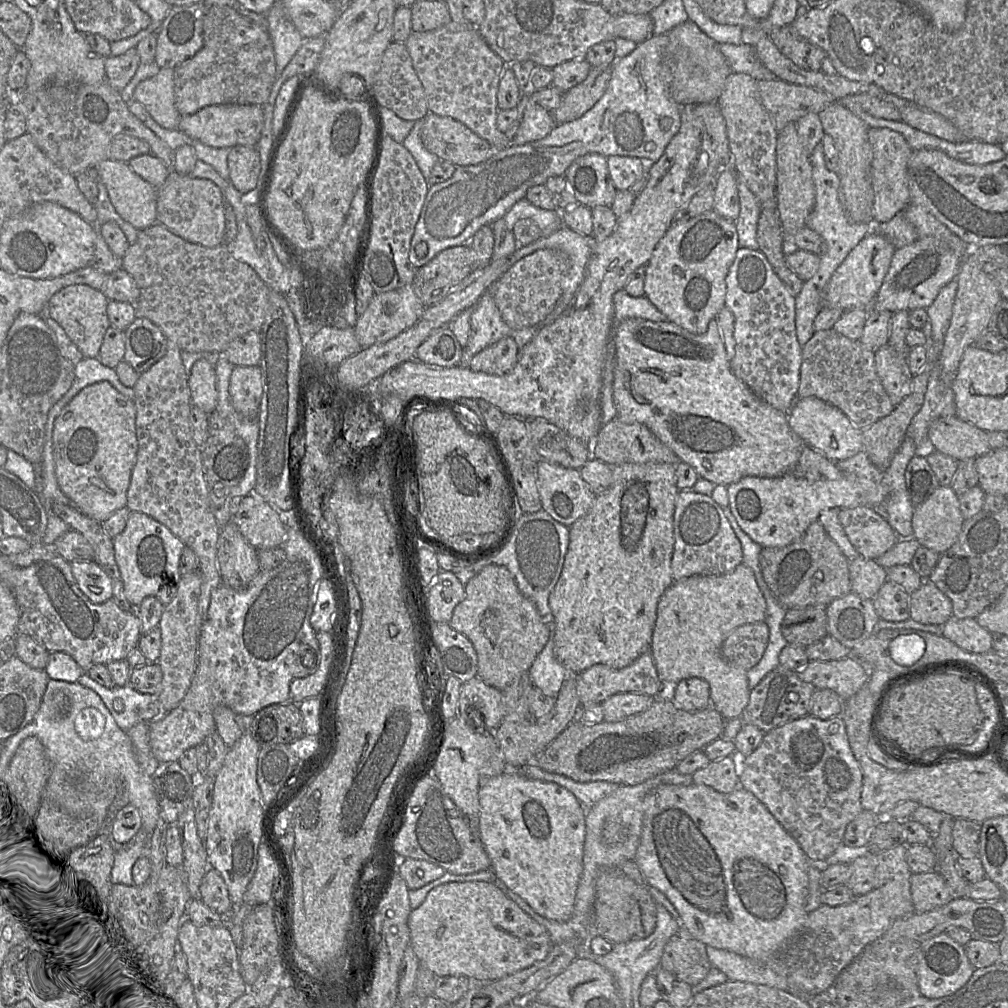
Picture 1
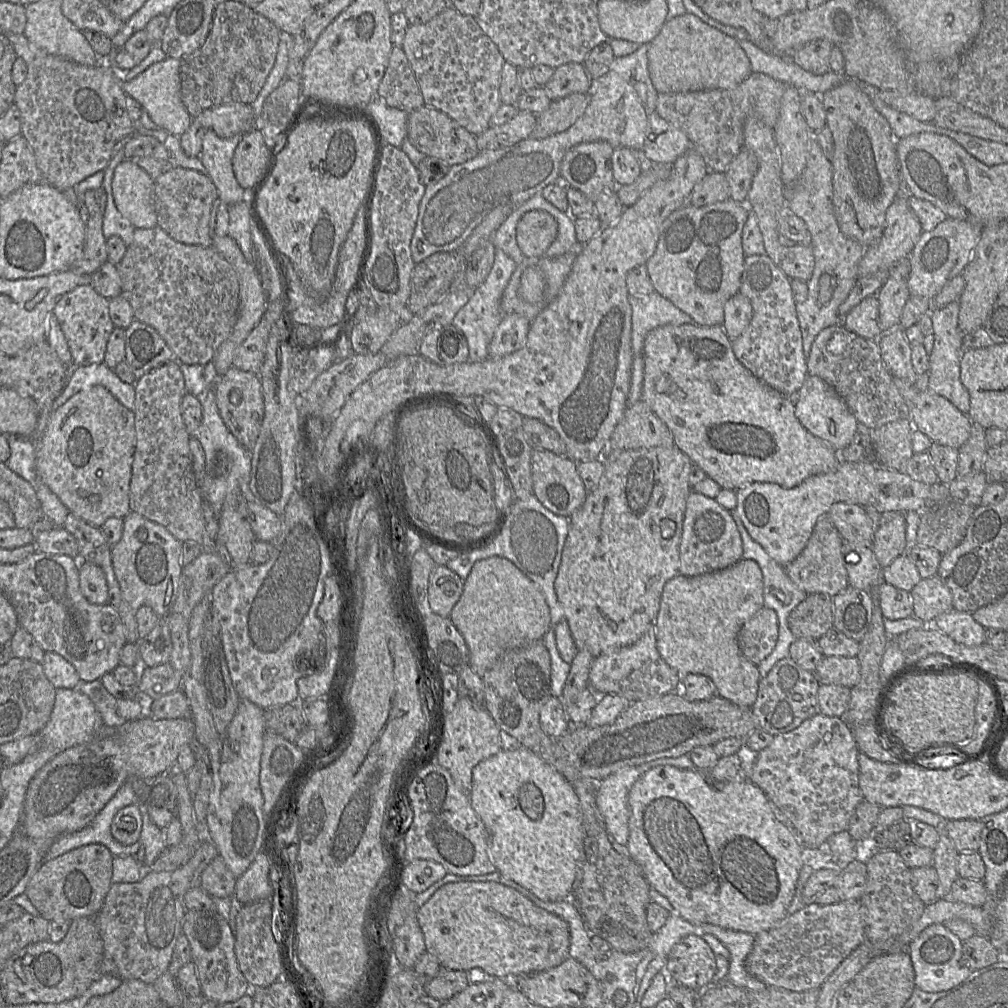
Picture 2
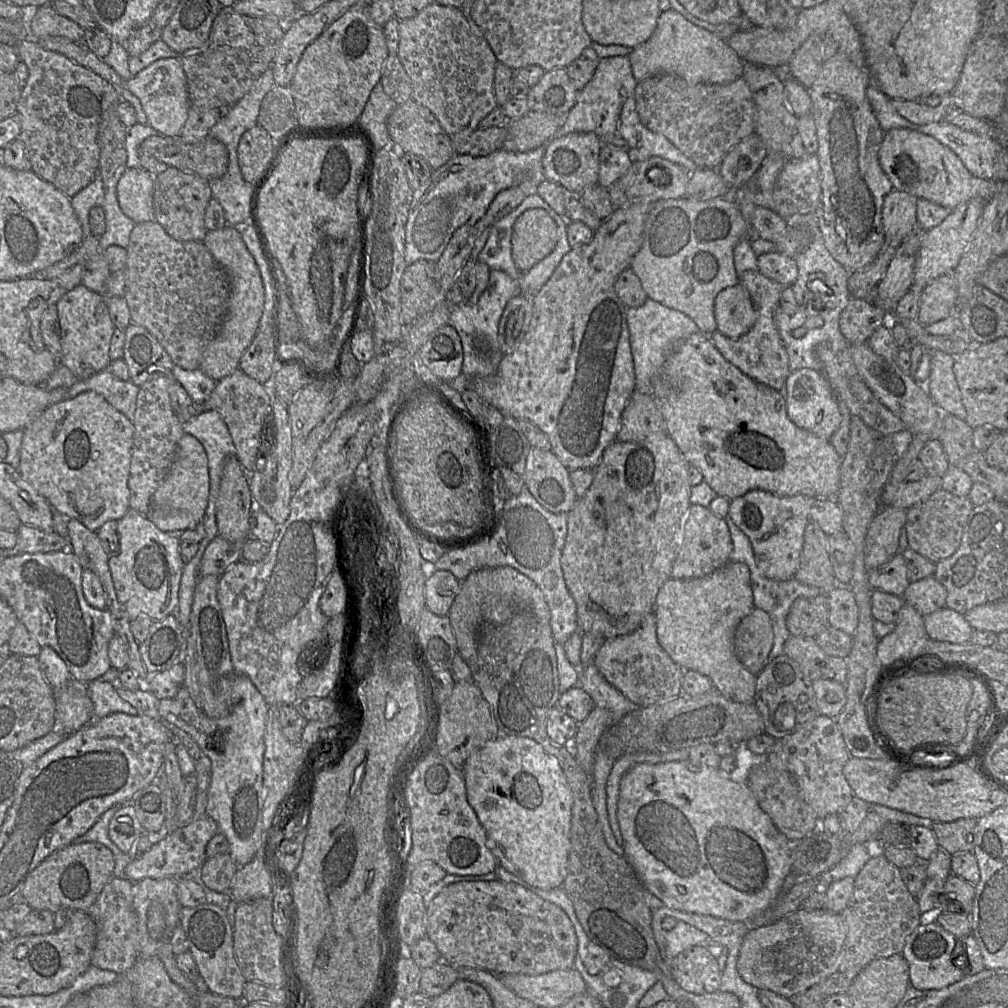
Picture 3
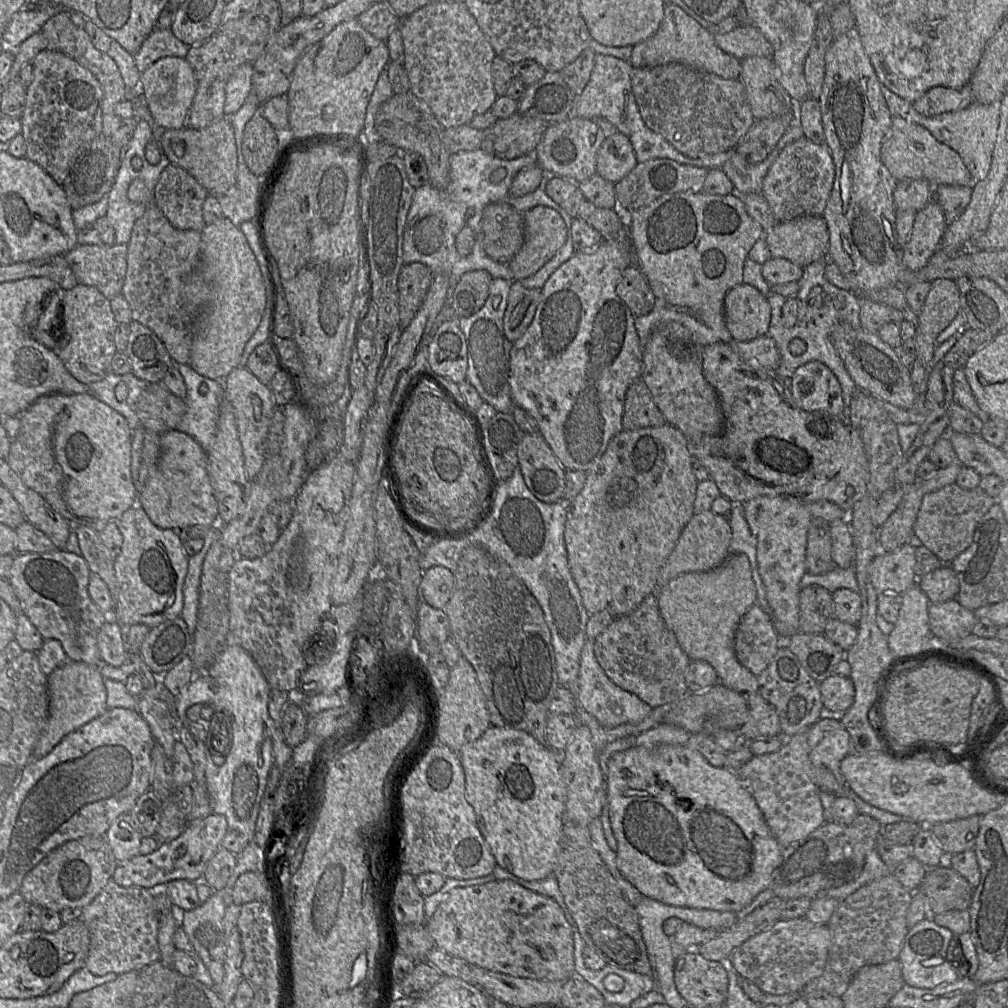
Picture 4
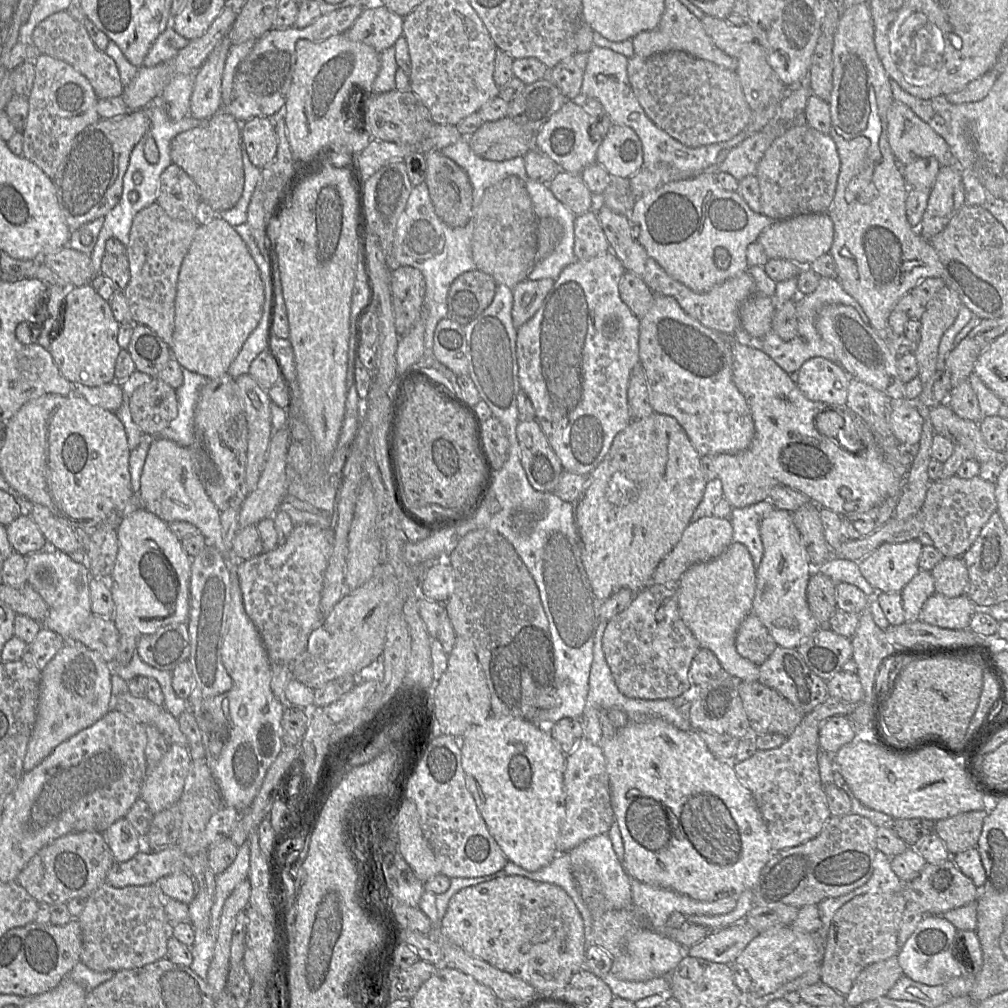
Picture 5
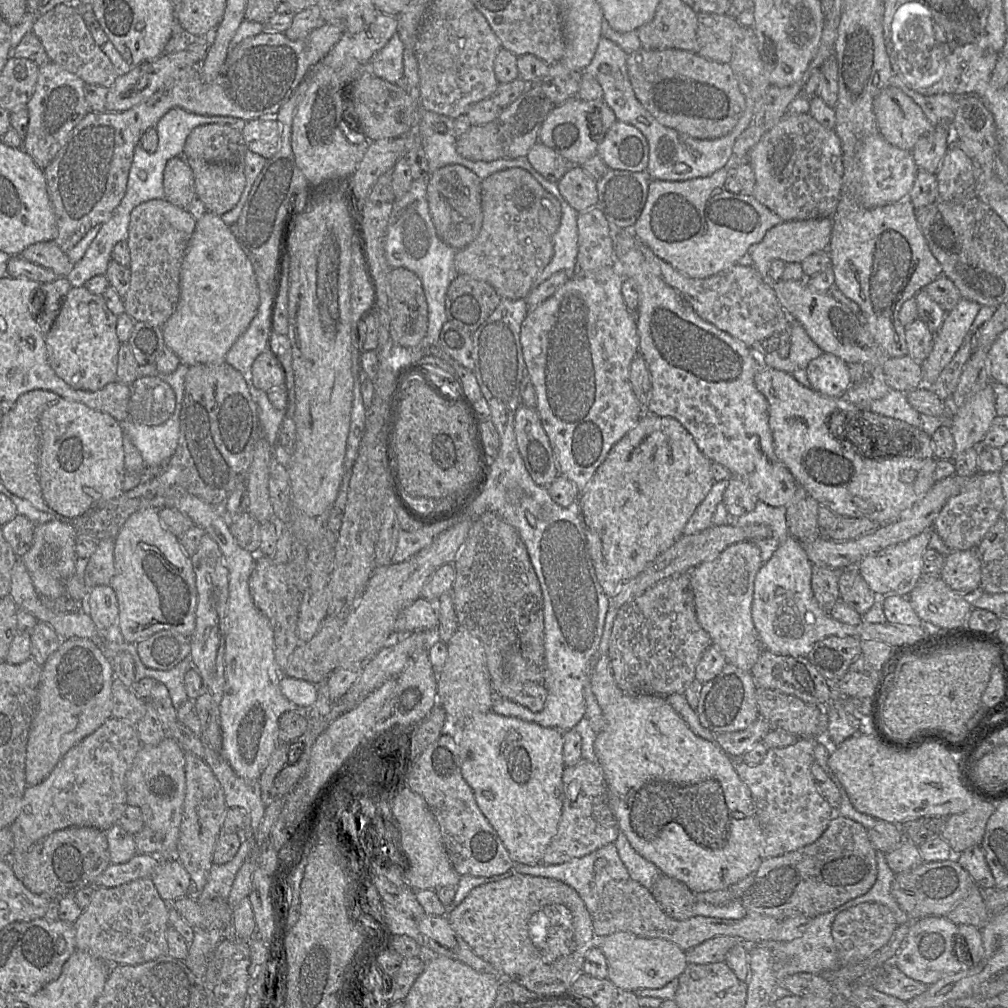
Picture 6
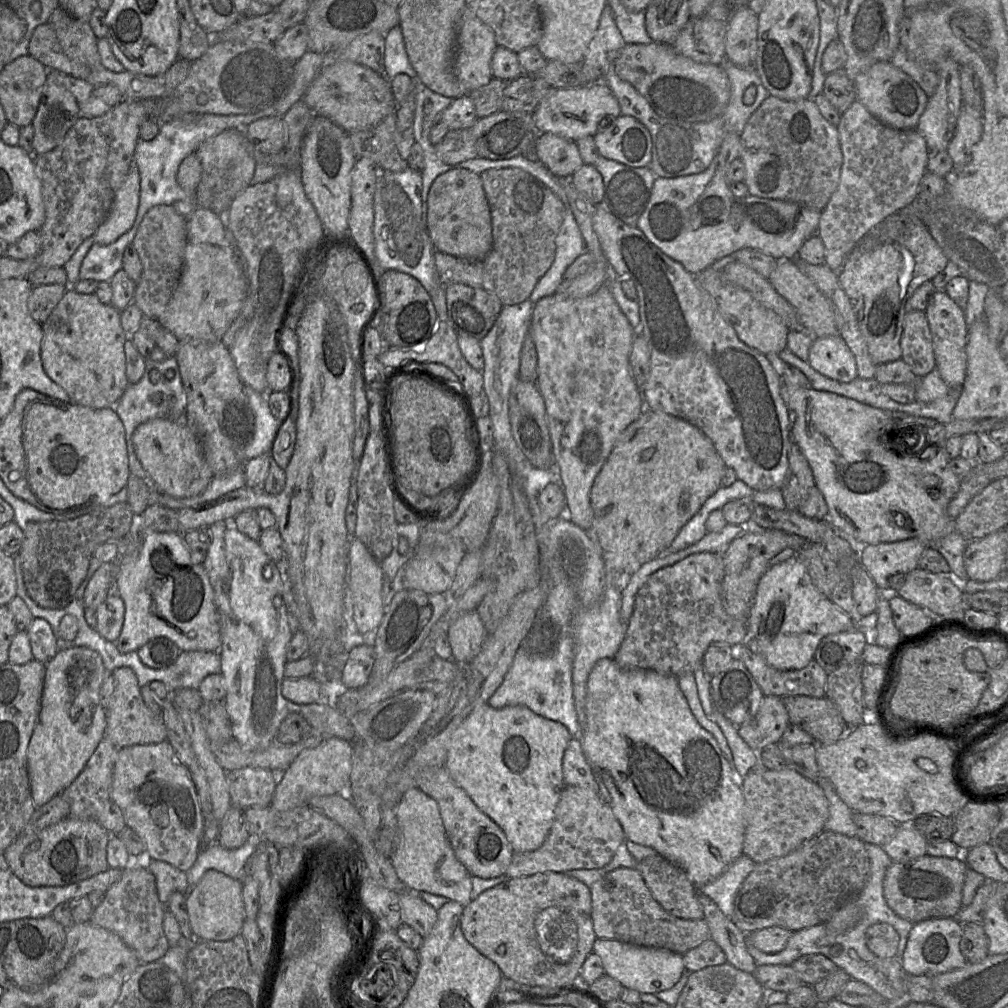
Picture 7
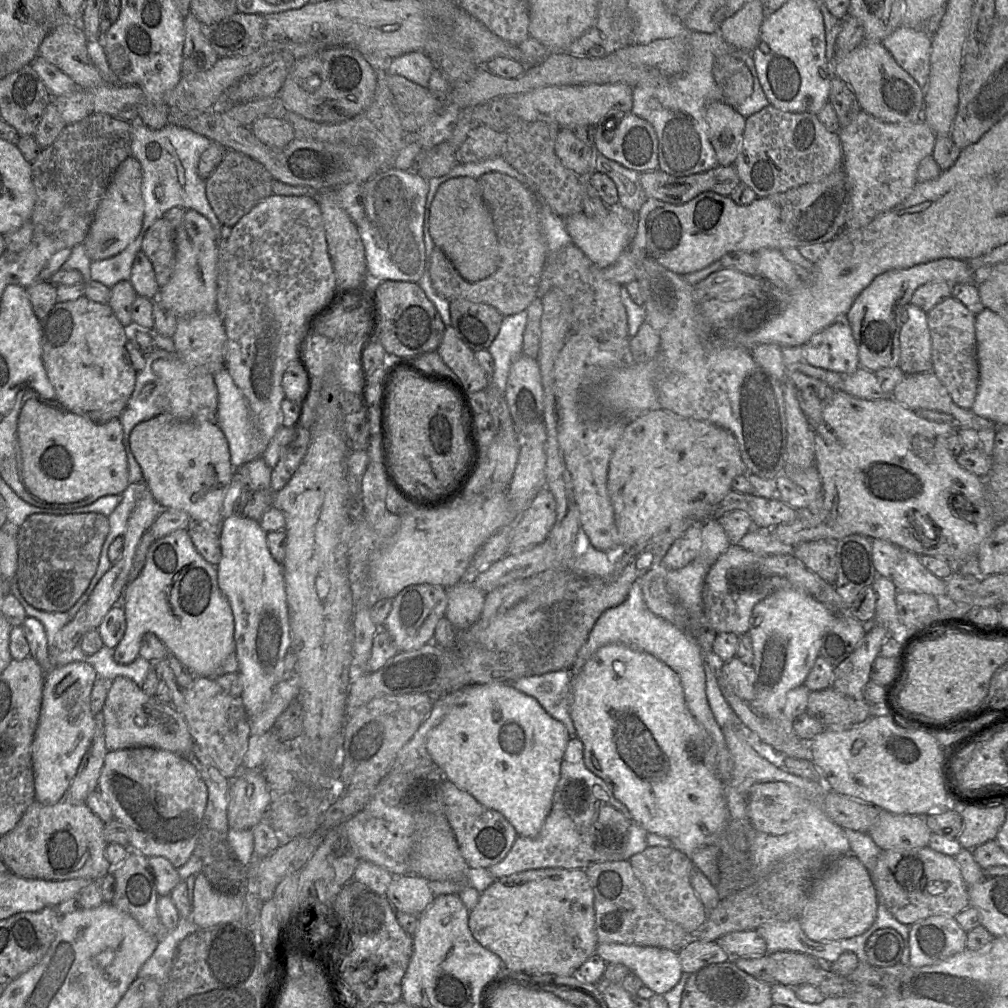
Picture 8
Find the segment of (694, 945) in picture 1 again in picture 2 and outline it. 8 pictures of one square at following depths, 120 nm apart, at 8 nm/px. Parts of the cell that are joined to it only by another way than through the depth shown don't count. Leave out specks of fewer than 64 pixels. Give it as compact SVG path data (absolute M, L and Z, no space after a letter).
M688 935L672 947L665 973L673 984L702 992L713 985L716 955L702 936Z

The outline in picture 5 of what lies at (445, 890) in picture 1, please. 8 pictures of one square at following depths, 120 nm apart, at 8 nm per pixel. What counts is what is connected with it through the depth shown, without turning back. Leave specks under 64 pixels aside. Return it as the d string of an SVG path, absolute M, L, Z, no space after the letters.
M514 875L504 876L475 886L463 888L450 898L446 913L439 921L439 925L441 933L451 942L462 948L468 954L478 957L489 963L491 966L505 971L528 983L536 990L537 993L535 994L561 993L565 986L569 983L572 976L584 967L585 937L583 919L569 895L561 887L554 884L537 882L525 877Z

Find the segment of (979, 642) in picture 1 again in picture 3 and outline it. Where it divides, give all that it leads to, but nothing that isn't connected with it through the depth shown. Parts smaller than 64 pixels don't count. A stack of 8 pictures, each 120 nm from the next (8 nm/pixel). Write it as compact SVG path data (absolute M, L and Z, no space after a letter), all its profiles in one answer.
M948 607L926 615L924 623L929 638L942 642L971 642L974 632L965 615Z

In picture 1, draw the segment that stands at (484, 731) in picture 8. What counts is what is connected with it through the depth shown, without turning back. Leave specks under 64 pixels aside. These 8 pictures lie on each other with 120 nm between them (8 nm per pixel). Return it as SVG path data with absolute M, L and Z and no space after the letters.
M509 769L501 775L482 778L478 800L479 837L496 880L522 897L544 918L558 922L569 921L583 870L587 809L567 789L552 782L526 778L516 770Z

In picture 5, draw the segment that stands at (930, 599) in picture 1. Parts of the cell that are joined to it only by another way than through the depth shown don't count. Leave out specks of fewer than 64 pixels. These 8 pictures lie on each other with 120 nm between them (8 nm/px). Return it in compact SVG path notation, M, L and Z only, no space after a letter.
M962 557L943 558L931 571L935 592L946 597L958 597L966 593L969 585L967 567Z

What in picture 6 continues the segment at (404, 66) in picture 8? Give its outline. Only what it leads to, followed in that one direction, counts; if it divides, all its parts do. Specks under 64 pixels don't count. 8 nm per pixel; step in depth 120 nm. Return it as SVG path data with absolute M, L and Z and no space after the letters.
M398 33L379 50L369 62L369 70L377 77L392 84L404 76L403 52L404 44Z

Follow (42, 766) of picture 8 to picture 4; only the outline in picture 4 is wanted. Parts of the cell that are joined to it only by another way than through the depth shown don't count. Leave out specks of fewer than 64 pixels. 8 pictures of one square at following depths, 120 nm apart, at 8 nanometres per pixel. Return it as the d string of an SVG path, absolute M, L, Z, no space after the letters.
M67 661L47 676L48 722L32 752L32 759L46 756L69 733L79 729L106 710L104 678L98 666Z

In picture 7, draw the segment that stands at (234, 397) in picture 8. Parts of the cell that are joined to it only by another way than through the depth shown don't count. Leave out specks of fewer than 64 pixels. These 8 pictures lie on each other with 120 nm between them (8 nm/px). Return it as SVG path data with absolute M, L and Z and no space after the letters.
M245 386L244 392L255 416L253 438L245 449L245 459L247 461L263 454L270 454L283 421L279 421L272 415L266 394L256 392L250 386Z

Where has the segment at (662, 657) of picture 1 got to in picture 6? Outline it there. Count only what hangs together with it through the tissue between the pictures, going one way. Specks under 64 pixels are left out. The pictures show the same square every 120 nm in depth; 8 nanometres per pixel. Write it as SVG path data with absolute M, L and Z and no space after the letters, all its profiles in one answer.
M738 542L690 571L700 625L710 635L712 645L725 656L727 664L747 672L751 672L764 649L752 617L755 578L763 564L755 542Z

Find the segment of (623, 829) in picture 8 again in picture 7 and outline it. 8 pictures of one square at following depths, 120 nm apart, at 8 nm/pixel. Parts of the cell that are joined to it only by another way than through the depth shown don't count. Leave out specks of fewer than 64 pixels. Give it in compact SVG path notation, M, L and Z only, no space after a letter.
M572 737L563 756L564 786L575 786L599 792L599 786L577 737Z

